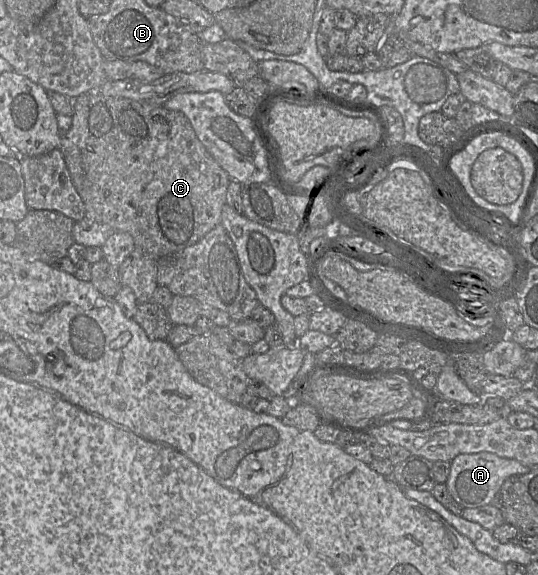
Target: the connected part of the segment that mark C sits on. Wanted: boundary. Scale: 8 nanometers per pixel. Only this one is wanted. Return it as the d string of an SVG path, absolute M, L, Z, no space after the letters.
M91 91L73 100L72 124L70 129L61 135L59 149L63 155L71 180L84 203L84 219L94 221L111 232L129 233L134 240L137 252L154 260L159 260L194 245L209 231L221 224L221 212L226 204L226 193L231 178L215 161L202 142L198 139L191 123L184 114L172 111L163 105L122 97L109 97Z

